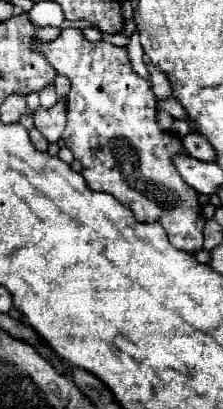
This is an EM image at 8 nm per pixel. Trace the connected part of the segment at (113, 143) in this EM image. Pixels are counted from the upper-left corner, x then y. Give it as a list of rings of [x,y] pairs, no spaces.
[[[67,28],[59,34],[57,40],[43,46],[43,52],[49,64],[65,74],[71,82],[71,90],[67,96],[67,128],[63,132],[65,146],[73,152],[73,156],[83,164],[83,178],[89,188],[113,194],[121,204],[133,210],[139,222],[157,222],[165,228],[169,242],[185,252],[199,252],[203,248],[203,226],[205,216],[201,212],[199,194],[193,190],[177,168],[173,166],[173,156],[177,152],[187,154],[183,142],[173,132],[165,132],[157,126],[157,98],[151,92],[151,86],[145,78],[137,76],[131,70],[125,48],[113,46],[109,42],[87,42],[81,30]]]

